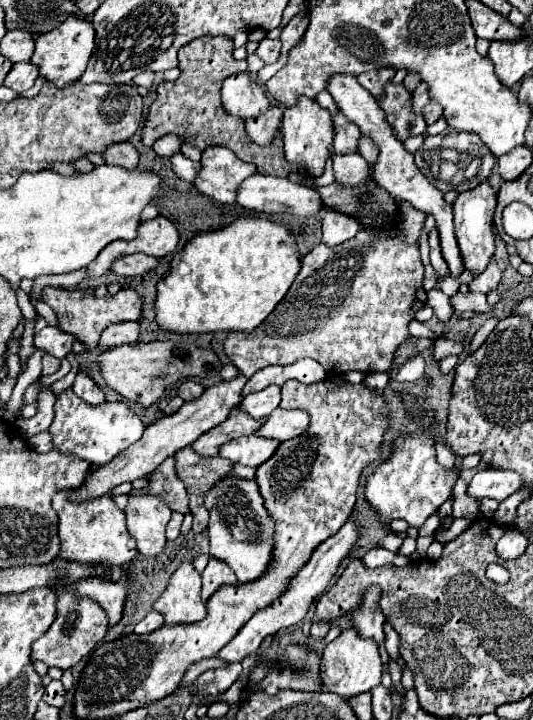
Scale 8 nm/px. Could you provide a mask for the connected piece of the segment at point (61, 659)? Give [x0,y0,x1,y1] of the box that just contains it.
[32,594,108,670]

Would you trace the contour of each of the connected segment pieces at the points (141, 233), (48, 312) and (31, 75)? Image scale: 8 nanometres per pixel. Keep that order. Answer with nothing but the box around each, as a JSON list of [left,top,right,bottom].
[[86,216,178,278],[36,302,58,328],[6,62,40,94]]

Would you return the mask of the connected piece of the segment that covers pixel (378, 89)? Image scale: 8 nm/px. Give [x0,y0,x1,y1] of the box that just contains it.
[358,68,394,98]

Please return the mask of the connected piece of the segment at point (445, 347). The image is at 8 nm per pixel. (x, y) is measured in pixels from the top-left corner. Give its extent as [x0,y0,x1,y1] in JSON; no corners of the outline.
[434,338,466,360]

